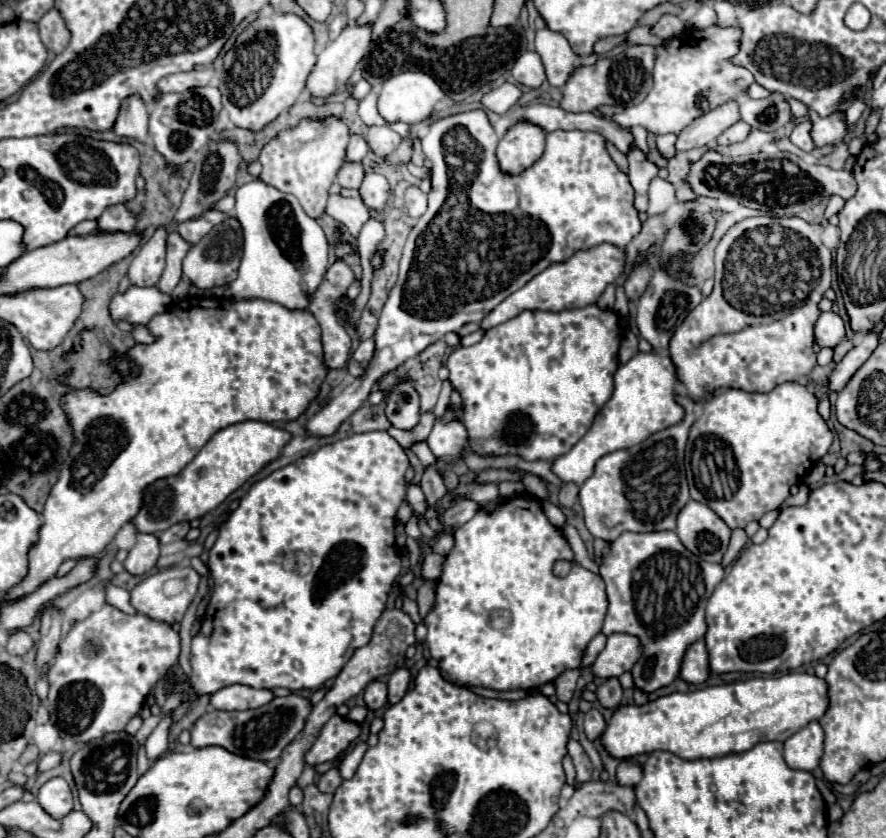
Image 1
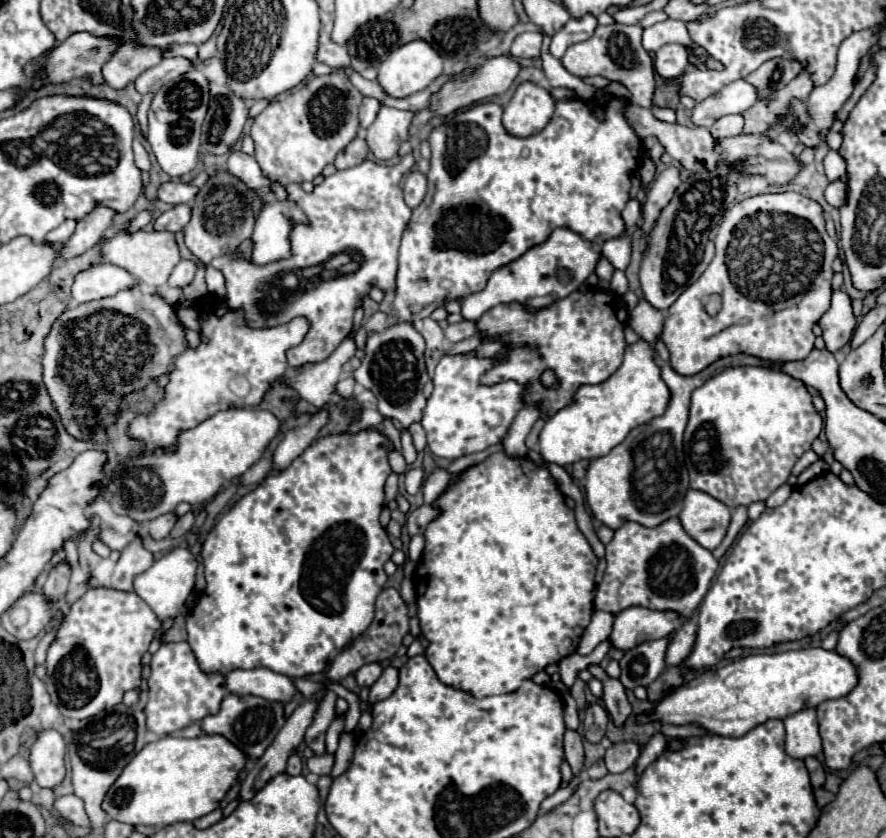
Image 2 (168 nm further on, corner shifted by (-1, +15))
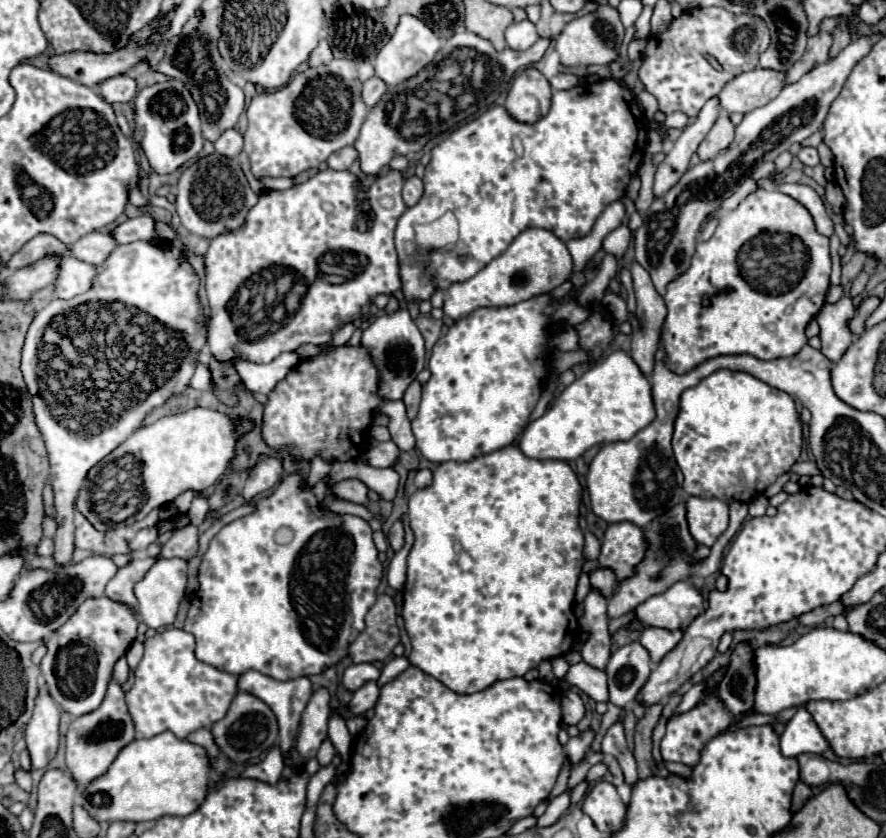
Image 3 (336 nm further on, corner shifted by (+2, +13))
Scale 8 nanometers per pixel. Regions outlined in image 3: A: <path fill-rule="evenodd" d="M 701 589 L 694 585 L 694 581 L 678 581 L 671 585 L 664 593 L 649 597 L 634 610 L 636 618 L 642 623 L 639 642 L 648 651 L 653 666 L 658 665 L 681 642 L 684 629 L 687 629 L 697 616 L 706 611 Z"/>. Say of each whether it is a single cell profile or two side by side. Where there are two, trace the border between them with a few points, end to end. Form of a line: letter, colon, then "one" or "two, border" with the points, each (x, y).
A: two, border (643, 627), (659, 626), (670, 629), (679, 628), (683, 631)

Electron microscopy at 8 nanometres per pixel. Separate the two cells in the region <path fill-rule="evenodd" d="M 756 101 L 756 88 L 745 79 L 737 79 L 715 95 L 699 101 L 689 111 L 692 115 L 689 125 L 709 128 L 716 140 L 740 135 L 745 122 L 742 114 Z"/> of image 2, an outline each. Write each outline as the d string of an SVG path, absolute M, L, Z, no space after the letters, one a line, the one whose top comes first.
M737 79L728 83L721 91L699 101L689 111L692 115L691 126L710 128L720 117L731 114L743 114L758 101L756 88L745 79Z
M742 114L724 115L724 117L720 117L718 121L715 121L709 130L716 140L723 140L723 138L743 133L744 120Z

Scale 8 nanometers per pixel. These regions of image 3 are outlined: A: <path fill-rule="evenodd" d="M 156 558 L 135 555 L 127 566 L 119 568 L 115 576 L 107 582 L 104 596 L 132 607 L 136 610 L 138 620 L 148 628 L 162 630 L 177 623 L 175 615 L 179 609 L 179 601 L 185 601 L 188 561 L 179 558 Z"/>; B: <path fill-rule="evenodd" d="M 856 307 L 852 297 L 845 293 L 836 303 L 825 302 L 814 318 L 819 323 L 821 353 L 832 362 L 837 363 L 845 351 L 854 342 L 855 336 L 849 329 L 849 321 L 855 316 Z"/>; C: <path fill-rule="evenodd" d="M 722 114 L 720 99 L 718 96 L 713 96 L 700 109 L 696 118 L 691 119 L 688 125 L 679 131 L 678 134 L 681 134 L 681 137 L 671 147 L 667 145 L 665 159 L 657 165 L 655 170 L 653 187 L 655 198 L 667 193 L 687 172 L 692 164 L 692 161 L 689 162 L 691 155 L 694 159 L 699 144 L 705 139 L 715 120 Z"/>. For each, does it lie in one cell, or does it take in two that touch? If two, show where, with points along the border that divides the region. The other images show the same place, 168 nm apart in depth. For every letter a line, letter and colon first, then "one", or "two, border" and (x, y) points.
A: two, border (156, 559), (145, 572), (144, 577), (133, 588), (137, 602), (136, 610)
B: one
C: one

